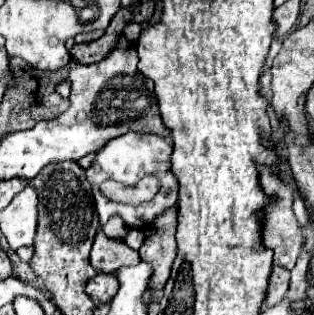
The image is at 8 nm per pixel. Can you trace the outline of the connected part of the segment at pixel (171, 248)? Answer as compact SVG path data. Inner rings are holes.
M177 205L169 207L167 213L161 213L157 221L153 223L153 235L145 239L143 247L139 249L139 255L143 261L153 263L155 273L151 277L151 291L159 293L169 279L173 257L177 255L177 241L175 241L175 231L177 231Z

